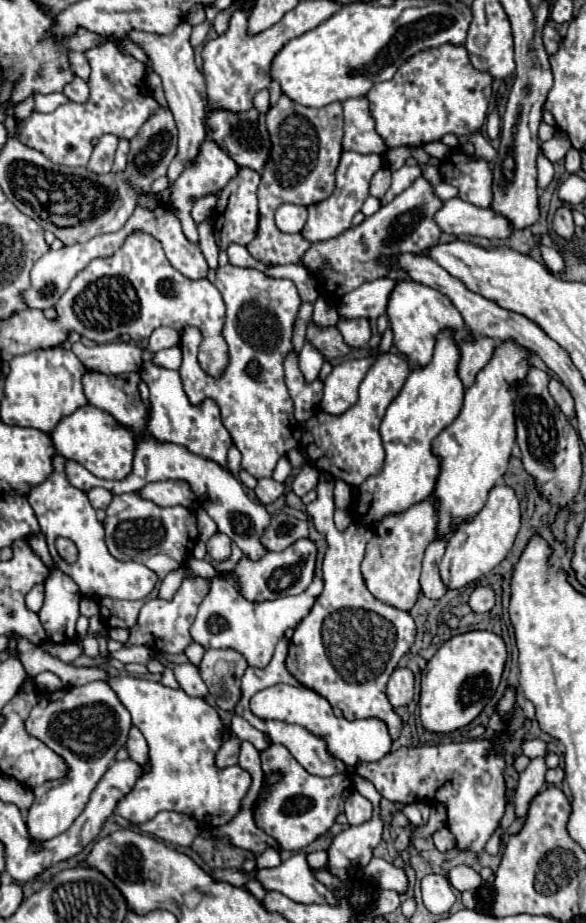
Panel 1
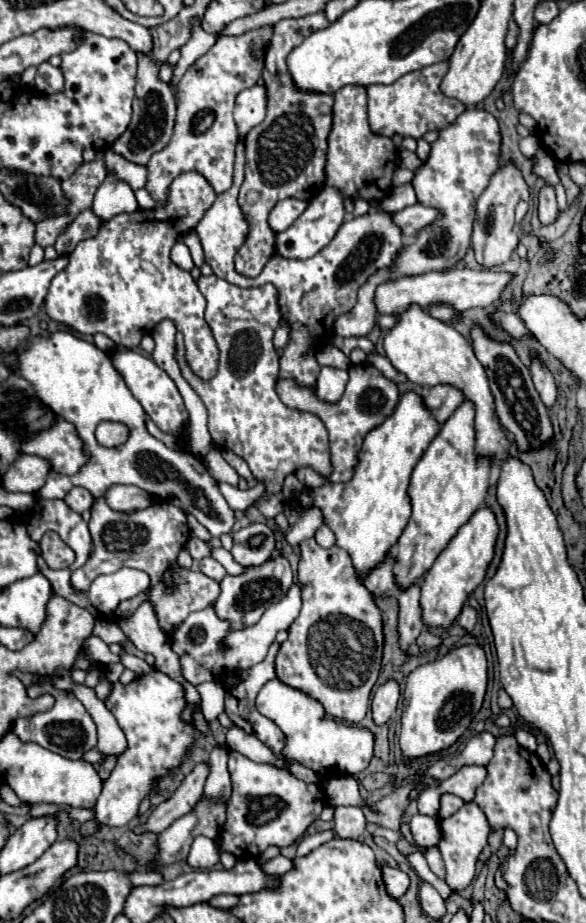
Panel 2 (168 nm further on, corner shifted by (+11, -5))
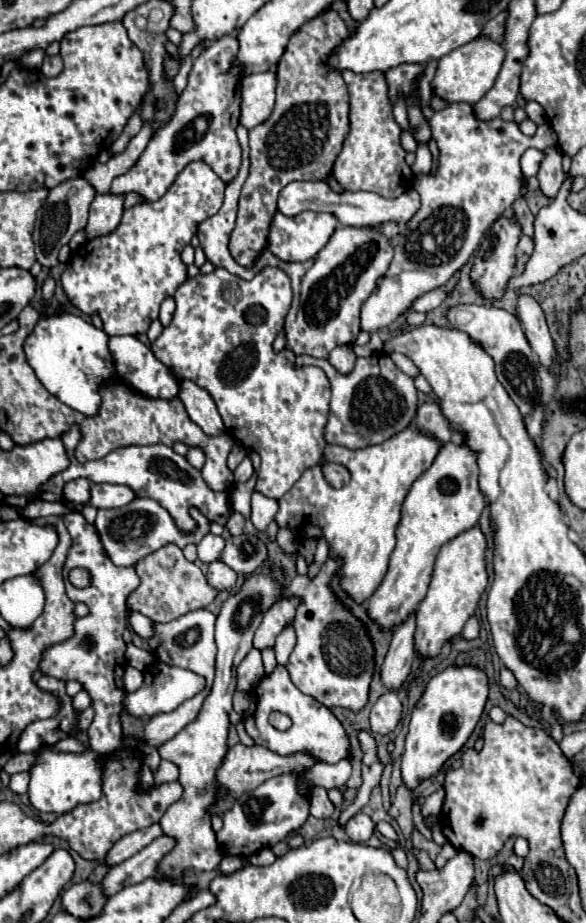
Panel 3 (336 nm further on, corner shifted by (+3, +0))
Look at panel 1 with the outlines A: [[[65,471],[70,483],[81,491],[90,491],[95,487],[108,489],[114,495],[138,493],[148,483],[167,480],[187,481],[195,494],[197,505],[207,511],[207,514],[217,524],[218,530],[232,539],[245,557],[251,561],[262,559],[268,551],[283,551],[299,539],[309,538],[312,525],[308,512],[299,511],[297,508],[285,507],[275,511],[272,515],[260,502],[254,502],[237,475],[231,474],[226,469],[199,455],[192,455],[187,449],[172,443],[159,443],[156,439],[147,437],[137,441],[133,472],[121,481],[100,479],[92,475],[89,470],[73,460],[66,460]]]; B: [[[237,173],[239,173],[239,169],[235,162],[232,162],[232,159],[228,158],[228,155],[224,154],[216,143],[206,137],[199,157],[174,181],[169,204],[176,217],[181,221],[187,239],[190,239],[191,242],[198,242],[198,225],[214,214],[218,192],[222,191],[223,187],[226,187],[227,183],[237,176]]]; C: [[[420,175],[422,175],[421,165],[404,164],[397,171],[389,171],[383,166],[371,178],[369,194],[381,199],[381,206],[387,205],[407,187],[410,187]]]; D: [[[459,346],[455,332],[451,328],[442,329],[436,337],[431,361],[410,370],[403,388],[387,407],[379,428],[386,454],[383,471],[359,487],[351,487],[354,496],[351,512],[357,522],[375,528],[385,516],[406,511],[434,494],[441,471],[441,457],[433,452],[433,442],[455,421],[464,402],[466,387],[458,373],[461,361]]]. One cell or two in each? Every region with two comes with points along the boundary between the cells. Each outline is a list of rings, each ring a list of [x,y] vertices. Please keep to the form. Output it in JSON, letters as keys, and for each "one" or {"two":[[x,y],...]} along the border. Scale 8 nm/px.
{"A":{"two":[[271,515],[270,523],[261,537],[262,544],[268,550]]},"B":{"two":[[217,194],[212,192],[203,194],[193,203],[189,215],[197,226]]},"C":{"two":[[392,171],[391,181],[381,199]]},"D":"one"}

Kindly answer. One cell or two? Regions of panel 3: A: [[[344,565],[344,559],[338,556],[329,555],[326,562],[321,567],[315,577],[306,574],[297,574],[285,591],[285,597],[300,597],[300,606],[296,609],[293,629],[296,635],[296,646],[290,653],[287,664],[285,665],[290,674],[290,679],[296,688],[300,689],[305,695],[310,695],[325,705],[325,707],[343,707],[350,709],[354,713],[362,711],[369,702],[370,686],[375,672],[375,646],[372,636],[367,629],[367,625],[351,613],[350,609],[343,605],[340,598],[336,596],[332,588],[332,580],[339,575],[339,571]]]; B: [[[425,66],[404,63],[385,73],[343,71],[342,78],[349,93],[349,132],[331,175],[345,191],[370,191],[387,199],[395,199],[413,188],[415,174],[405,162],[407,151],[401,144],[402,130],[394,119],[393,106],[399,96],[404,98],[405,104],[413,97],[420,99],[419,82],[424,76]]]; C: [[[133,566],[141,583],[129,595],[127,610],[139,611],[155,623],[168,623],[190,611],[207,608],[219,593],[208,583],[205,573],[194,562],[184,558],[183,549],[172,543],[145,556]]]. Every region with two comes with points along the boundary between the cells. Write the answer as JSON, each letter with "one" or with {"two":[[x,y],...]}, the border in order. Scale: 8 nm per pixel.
{"A":"one","B":{"two":[[385,73],[387,97],[393,105]]},"C":"one"}

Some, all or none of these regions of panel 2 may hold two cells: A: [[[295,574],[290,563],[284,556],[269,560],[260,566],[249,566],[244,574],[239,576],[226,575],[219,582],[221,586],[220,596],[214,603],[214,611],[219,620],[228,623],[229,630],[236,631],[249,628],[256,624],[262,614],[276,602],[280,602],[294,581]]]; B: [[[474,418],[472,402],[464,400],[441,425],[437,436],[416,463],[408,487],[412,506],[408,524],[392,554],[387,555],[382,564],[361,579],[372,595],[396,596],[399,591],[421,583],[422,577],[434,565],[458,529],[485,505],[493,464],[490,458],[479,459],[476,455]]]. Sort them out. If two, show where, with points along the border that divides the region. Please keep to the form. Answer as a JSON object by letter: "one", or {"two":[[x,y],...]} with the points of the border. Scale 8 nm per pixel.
{"A":"one","B":{"two":[[392,554],[391,574],[395,586],[399,590]]}}

